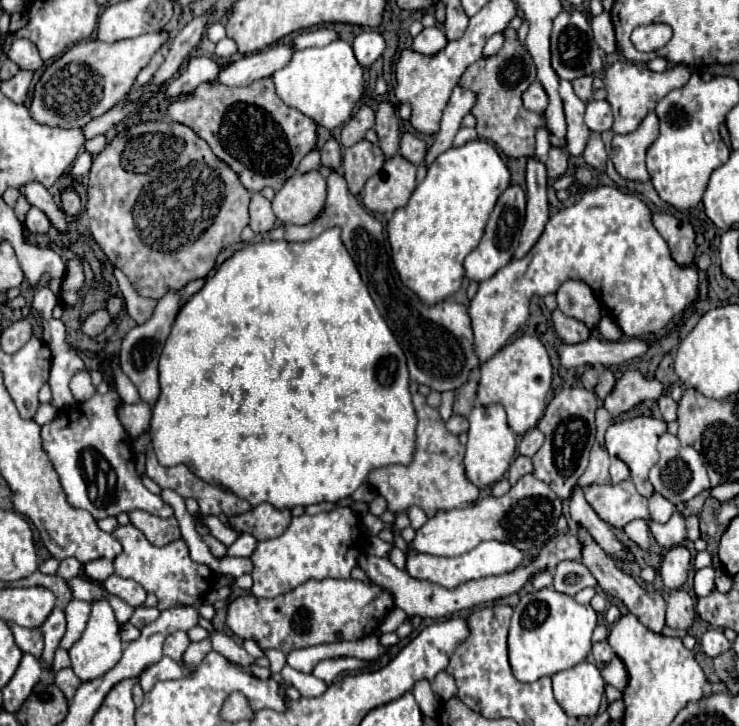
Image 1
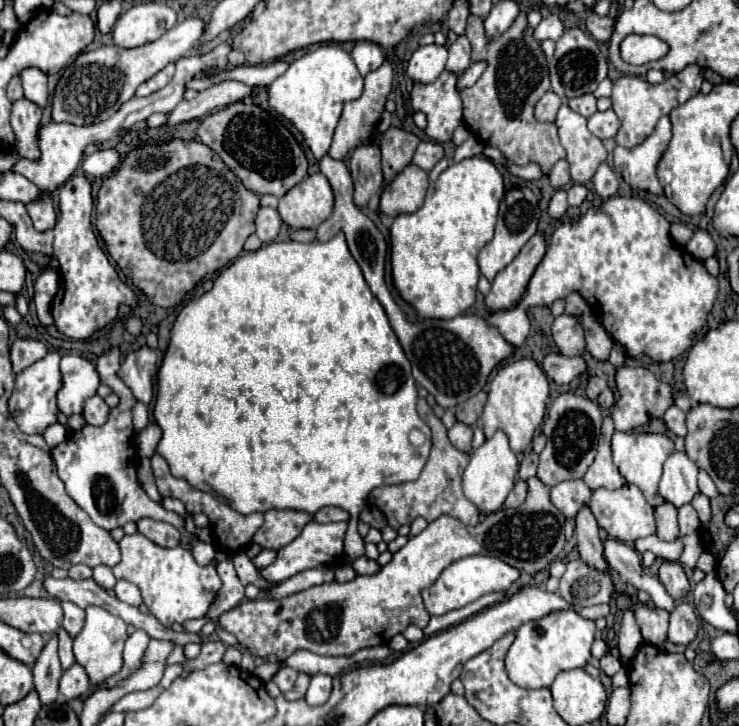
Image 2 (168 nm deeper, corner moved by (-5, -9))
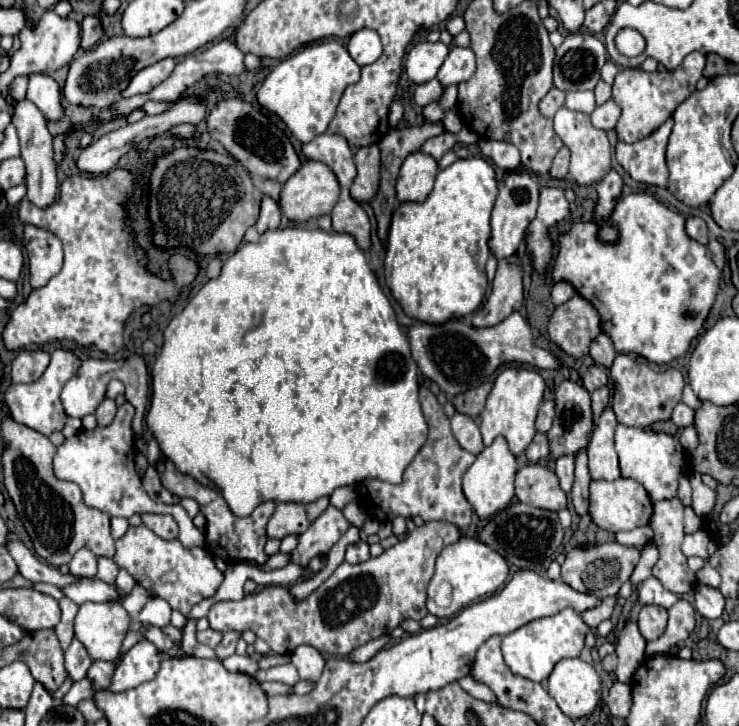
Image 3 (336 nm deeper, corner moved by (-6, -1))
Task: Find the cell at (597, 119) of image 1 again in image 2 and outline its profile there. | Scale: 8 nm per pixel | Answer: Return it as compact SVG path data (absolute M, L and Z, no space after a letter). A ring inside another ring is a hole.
M612 109L608 111L598 111L588 119L588 129L598 137L598 139L608 139L608 137L616 137L618 129L620 129L620 119L616 117L616 113Z

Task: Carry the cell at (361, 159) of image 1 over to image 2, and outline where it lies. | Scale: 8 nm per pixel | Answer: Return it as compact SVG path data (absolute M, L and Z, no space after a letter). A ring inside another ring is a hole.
M376 145L354 149L350 157L350 173L354 179L354 203L358 207L366 207L370 197L382 189L380 149Z

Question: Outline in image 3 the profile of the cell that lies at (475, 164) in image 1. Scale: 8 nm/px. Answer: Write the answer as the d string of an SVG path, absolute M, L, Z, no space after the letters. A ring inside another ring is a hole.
M467 157L467 159L457 159L453 165L449 165L447 169L441 169L437 179L435 179L435 187L431 191L431 195L423 201L423 203L401 203L395 211L393 211L393 221L389 227L389 239L387 239L387 255L385 255L385 281L393 293L393 297L401 303L403 311L423 323L445 323L451 317L467 317L471 315L483 301L485 291L487 291L487 277L485 277L485 263L489 259L489 237L491 237L491 209L497 197L497 177L495 177L495 169L493 165L483 159L483 157Z

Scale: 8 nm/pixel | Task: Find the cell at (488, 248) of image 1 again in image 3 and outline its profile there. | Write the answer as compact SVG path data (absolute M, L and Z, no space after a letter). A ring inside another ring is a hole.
M509 171L499 185L499 195L493 207L493 215L491 215L489 249L493 257L497 259L511 257L519 249L519 245L525 239L525 231L529 223L535 219L537 205L539 205L539 185L531 179L531 175L525 171Z

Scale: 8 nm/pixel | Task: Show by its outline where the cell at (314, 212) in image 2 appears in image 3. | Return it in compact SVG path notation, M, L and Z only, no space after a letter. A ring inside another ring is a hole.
M307 161L299 167L299 171L283 185L281 191L281 211L283 215L287 215L287 219L295 221L295 223L305 223L313 217L321 217L321 215L329 215L331 209L335 207L339 199L339 183L333 175L333 171L319 161Z

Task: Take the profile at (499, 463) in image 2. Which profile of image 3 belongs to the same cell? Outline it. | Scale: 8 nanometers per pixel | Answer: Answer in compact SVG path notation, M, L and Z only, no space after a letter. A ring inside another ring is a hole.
M497 437L489 447L485 447L475 457L475 463L467 469L463 477L463 493L481 519L489 519L495 511L501 511L511 503L515 473L517 473L517 459L509 451L505 437Z

